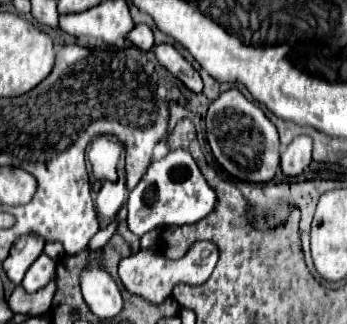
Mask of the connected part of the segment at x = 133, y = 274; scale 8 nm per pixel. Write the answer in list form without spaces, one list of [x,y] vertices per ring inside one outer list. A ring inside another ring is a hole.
[[[196,242],[182,260],[170,260],[158,248],[148,248],[140,250],[134,256],[122,258],[118,264],[118,276],[128,292],[138,294],[150,302],[162,302],[166,300],[166,296],[172,294],[172,288],[176,284],[202,285],[210,278],[216,262],[218,262],[218,250],[210,242]]]

